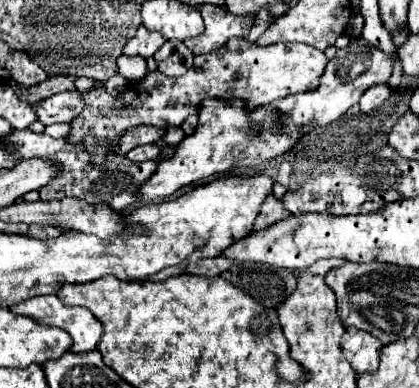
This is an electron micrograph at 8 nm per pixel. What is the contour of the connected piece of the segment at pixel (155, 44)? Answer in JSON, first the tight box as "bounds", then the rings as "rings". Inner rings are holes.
{"bounds":[124,27,164,59],"rings":[[[138,27],[138,31],[136,31],[136,35],[126,43],[126,47],[124,47],[124,55],[140,55],[140,57],[144,57],[144,59],[148,59],[148,57],[152,57],[154,55],[154,51],[160,47],[160,45],[164,45],[164,37],[160,35],[160,33],[152,33],[152,31],[148,31],[146,27]]]}

